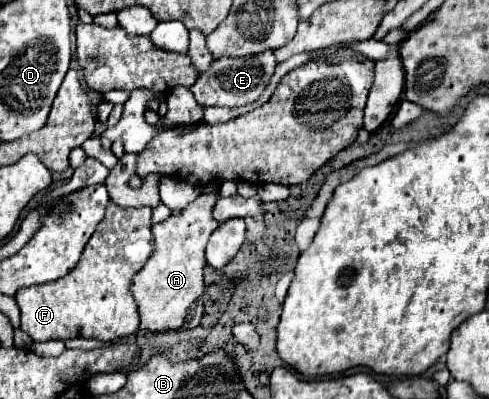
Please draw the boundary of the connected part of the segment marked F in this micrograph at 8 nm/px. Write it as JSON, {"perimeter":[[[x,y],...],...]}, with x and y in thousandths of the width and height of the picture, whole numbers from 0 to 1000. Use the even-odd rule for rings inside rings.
{"perimeter":[[[221,511],[217,541],[180,602],[160,667],[127,702],[86,717],[45,722],[33,757],[45,782],[45,817],[70,857],[192,847],[229,857],[258,847],[282,827],[282,767],[266,737],[266,702],[290,677],[315,632],[311,526],[307,521],[241,521]]]}

